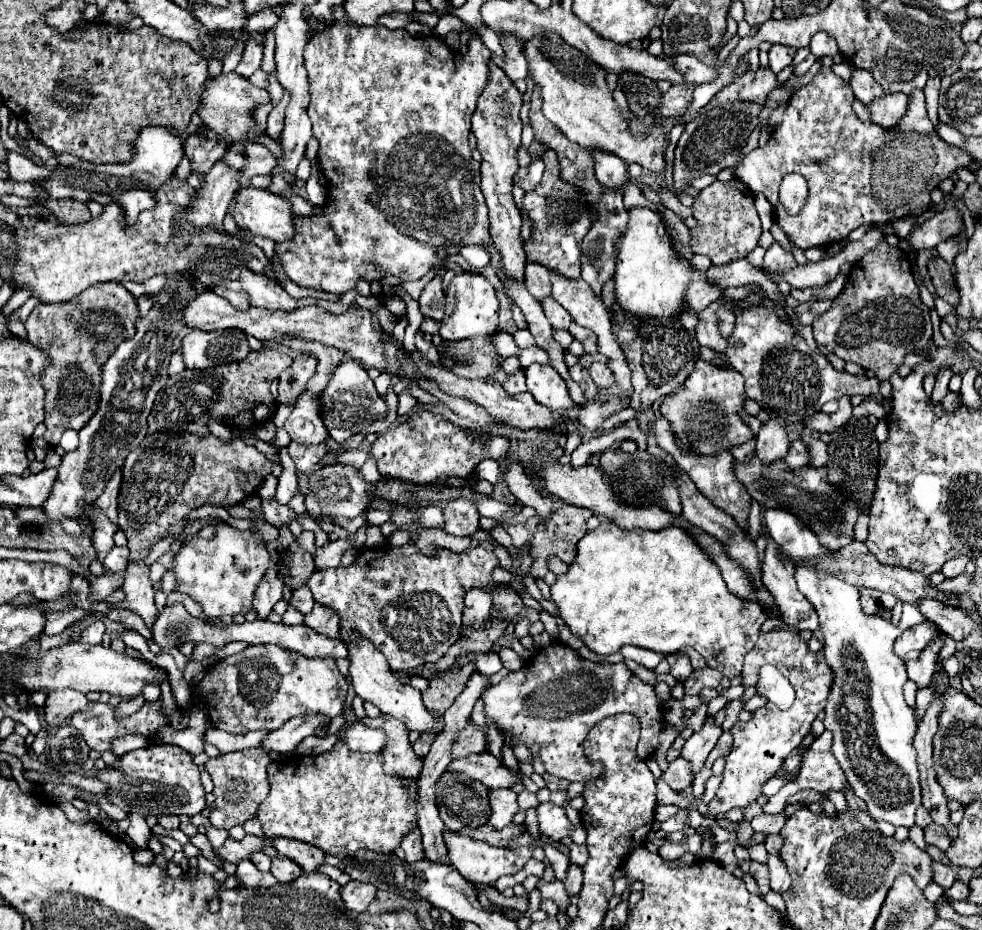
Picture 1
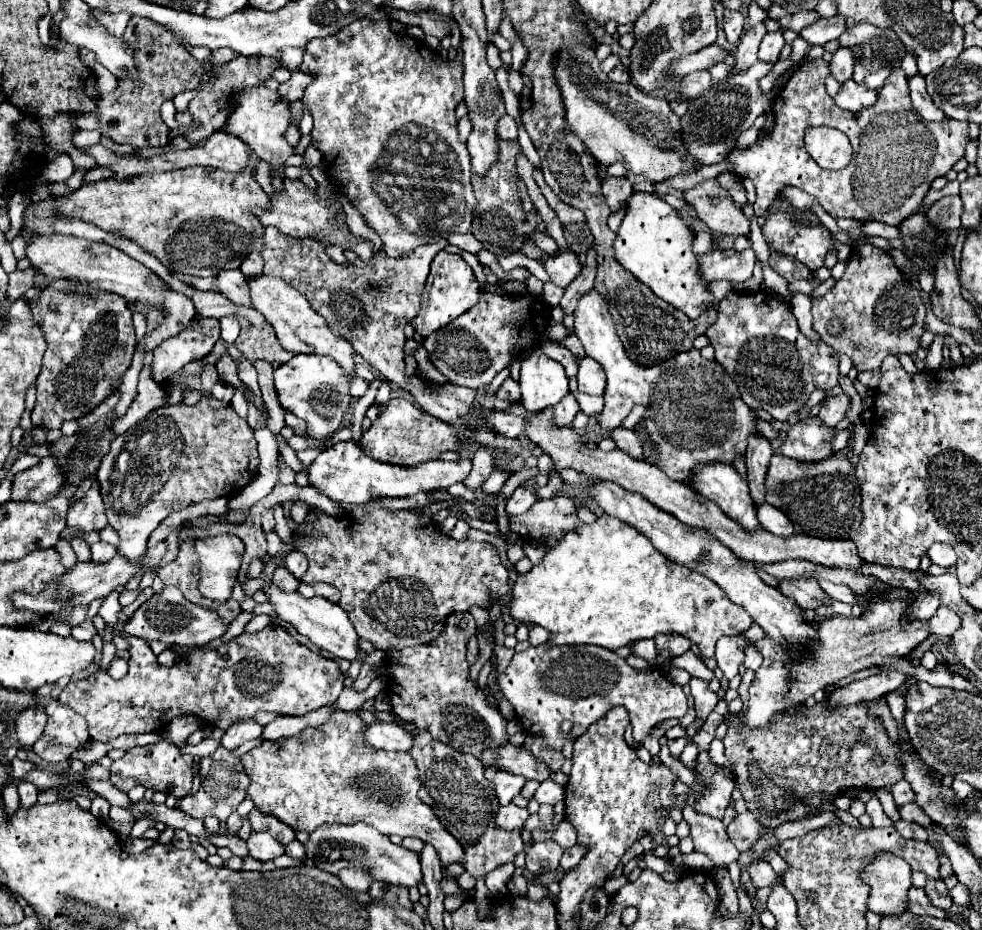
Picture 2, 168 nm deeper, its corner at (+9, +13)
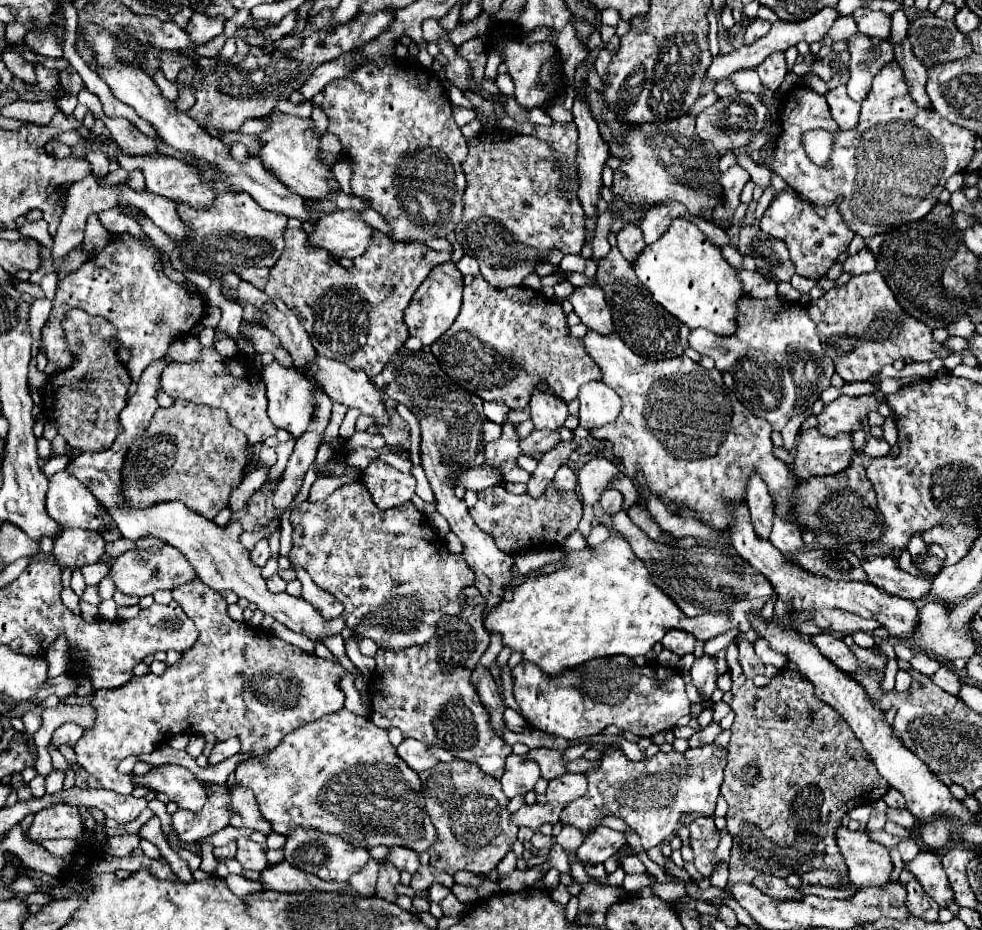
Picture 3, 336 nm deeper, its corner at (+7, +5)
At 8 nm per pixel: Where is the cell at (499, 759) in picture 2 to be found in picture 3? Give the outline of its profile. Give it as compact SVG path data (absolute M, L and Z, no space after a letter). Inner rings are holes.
M531 749L527 753L529 759L537 761L541 767L541 777L551 781L555 777L561 777L567 773L567 761L565 761L565 751L561 749Z

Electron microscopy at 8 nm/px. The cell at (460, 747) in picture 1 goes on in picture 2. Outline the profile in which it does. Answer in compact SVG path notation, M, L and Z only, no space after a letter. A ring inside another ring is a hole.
M455 611L447 617L441 635L417 647L405 647L401 651L389 649L391 677L387 695L391 711L403 721L415 723L419 729L427 729L437 741L455 747L457 751L479 757L487 747L499 747L509 741L505 725L507 721L499 711L487 705L483 691L469 681L469 663L465 659L467 641L475 635L475 619L469 611Z

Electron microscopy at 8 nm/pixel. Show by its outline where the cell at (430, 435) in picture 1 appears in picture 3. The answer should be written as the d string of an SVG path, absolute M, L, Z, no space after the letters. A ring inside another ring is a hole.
M383 461L371 463L361 473L361 483L371 493L371 499L381 509L391 509L407 503L415 493L415 477L405 475Z

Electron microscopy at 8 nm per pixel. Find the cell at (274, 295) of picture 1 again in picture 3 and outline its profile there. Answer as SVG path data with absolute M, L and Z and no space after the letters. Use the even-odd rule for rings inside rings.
M317 357L317 381L333 403L357 409L361 415L375 419L375 425L389 427L381 391L369 381L363 371L353 371L345 363Z

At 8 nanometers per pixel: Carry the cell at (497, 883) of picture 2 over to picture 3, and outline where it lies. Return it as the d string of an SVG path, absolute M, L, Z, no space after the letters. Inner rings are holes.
M509 851L501 861L499 861L499 865L497 865L497 871L501 873L501 875L507 875L507 873L511 873L513 869L515 869L515 861L517 861L517 857L515 857L515 853L513 851Z

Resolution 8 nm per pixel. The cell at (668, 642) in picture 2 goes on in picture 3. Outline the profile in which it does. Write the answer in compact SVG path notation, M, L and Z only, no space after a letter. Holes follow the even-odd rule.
M677 629L667 631L665 637L661 639L663 647L669 649L669 651L673 651L673 653L677 653L679 657L685 655L685 653L693 653L695 641L697 641L697 639L695 639L693 635L689 635L687 631L677 631Z

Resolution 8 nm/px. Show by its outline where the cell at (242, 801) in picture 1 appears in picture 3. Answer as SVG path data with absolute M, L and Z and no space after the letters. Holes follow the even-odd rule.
M207 785L207 791L209 791L209 801L201 811L191 813L191 811L179 809L173 813L171 827L179 841L197 843L199 839L209 837L229 825L233 811L229 809L227 787Z

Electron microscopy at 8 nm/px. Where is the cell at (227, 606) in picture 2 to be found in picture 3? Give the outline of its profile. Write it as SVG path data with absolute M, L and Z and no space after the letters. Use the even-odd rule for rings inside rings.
M199 579L173 589L173 601L179 603L185 615L189 615L189 619L199 629L197 643L183 653L181 661L167 667L161 677L149 673L145 677L133 677L119 689L95 691L93 707L97 711L97 723L77 741L75 755L77 763L97 777L105 789L130 795L134 785L128 774L117 771L119 761L129 755L151 753L159 743L169 741L169 737L177 733L213 733L217 741L239 737L239 753L251 753L251 759L263 759L269 751L273 751L273 747L277 747L277 743L281 743L287 733L303 727L305 723L317 721L323 715L343 709L345 693L339 687L339 681L345 677L345 669L339 663L321 659L295 645L289 645L271 631L257 627L253 629L247 623L233 621L227 615L227 603L223 595L211 587L205 587L205 583Z

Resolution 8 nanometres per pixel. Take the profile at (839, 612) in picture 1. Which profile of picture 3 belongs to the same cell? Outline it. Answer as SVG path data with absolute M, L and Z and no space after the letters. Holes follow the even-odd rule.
M775 519L775 521L773 521L773 531L771 531L769 541L771 541L773 547L777 547L783 555L805 549L799 527L793 525L793 523L787 523L787 521L783 521L783 519Z

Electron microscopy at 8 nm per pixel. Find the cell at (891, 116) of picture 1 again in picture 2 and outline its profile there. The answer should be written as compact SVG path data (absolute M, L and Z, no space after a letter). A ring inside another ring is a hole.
M849 79L847 83L843 83L843 89L833 97L835 103L851 113L857 113L865 107L871 107L877 99L877 89L871 91L869 87L863 87L859 83L855 83L853 79Z

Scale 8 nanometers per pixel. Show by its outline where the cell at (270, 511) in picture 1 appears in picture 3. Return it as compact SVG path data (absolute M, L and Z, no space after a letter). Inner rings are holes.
M261 539L249 555L251 555L253 563L257 563L259 567L263 567L267 563L267 559L269 559L269 543L267 543L267 539Z

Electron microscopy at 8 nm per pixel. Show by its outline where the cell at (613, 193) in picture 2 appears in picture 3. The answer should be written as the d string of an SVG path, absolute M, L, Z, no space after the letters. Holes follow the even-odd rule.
M625 225L625 227L617 233L617 247L619 247L621 255L623 255L629 263L633 263L633 259L637 259L637 255L645 249L641 229L635 227L635 225Z

